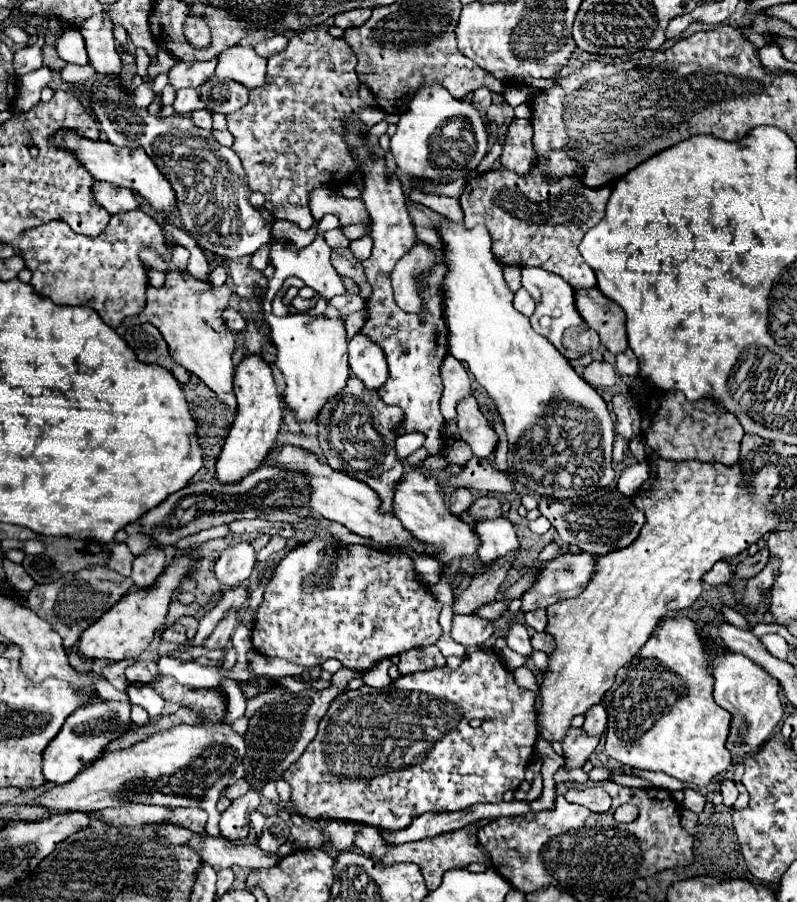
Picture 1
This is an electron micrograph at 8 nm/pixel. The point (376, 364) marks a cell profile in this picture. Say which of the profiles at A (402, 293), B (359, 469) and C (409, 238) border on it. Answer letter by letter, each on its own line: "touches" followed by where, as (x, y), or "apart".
A: apart
B: touches (363, 383)
C: touches (383, 354)

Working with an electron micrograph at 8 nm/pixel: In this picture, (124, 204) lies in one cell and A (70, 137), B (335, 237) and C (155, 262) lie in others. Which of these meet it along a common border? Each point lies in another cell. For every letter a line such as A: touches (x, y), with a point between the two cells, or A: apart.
A: touches (116, 185)
B: apart
C: apart

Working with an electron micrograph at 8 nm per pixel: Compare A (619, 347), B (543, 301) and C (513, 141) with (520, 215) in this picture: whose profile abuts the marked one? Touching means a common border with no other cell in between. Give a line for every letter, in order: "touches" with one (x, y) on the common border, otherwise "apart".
A: touches (585, 290)
B: touches (551, 272)
C: touches (514, 171)

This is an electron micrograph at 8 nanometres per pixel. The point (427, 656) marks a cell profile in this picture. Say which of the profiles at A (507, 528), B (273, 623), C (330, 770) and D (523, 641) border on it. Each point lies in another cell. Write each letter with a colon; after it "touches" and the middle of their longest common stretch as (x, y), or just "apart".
A: apart
B: touches (417, 647)
C: touches (423, 670)
D: apart

